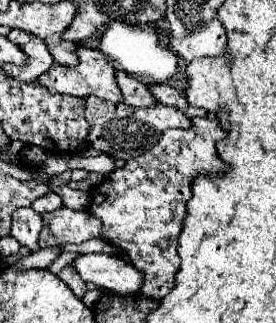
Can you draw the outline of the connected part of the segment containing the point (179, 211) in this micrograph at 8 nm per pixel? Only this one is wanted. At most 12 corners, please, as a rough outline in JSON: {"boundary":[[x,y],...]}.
{"boundary":[[219,116],[165,130],[95,186],[101,238],[175,288],[191,180],[221,172]]}

